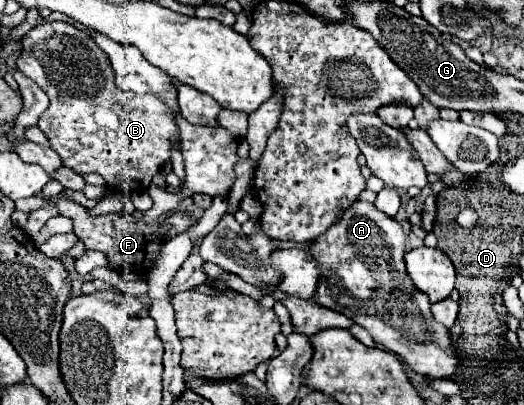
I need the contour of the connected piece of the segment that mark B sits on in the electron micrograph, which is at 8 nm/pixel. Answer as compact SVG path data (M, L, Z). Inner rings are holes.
M45 22L35 26L23 36L21 56L17 58L17 68L29 76L41 90L49 96L49 108L39 118L39 128L47 136L51 150L55 150L63 166L85 176L97 172L107 180L113 192L143 192L149 188L151 178L161 170L163 162L169 160L171 148L179 144L179 132L175 126L175 116L163 102L151 96L135 96L131 92L119 90L115 86L115 72L107 54L95 44L95 40L69 22Z

